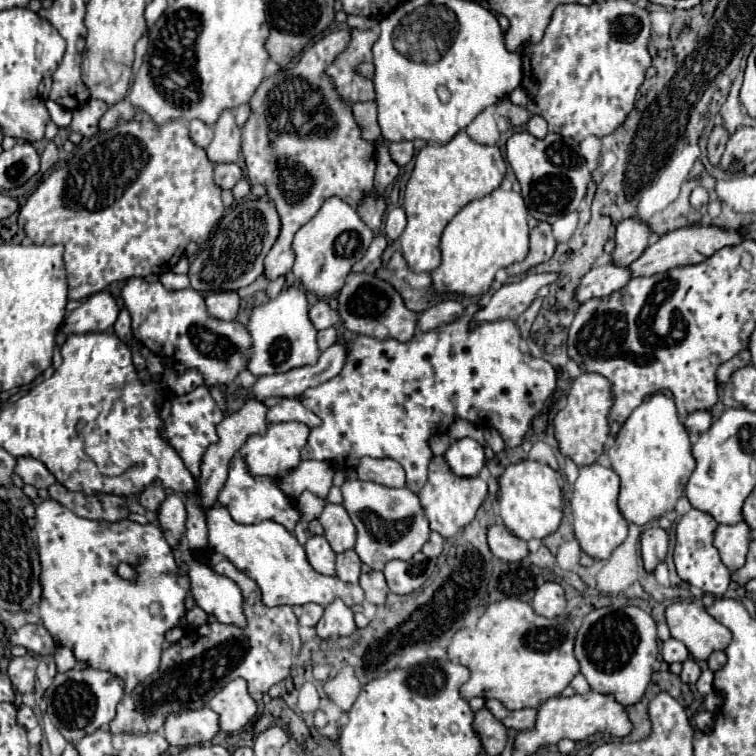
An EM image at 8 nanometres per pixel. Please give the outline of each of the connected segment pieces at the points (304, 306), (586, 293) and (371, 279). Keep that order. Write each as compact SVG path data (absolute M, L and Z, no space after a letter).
M285 288L277 298L253 308L247 330L253 338L253 348L245 352L249 358L247 370L251 370L255 376L289 372L297 366L315 364L319 358L317 330L309 320L309 302L305 290L301 288Z
M597 264L593 266L581 280L575 298L579 302L585 302L589 298L601 298L601 296L609 296L615 290L621 290L629 280L631 280L631 272L629 266L621 268L615 264Z
M349 274L337 300L345 328L357 334L365 334L381 340L395 338L401 342L409 342L417 330L417 314L403 306L399 292L389 282L379 280L373 274Z

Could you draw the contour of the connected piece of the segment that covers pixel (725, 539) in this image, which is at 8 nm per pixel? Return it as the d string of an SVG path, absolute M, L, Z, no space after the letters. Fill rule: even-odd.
M745 522L733 526L719 524L719 528L715 530L715 546L719 550L723 564L731 572L737 572L737 568L745 564L745 556L749 548L749 526Z

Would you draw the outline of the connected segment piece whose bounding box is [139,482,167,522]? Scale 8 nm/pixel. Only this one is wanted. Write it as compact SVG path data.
M159 482L151 484L149 488L145 488L145 490L141 492L141 496L139 496L139 504L141 504L147 512L151 512L151 514L153 514L153 522L157 522L155 514L159 512L161 500L165 500L165 496L167 496L167 492L161 488L161 484L159 484Z

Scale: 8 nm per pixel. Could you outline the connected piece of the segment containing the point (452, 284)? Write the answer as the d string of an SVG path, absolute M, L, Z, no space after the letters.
M497 188L493 194L469 202L443 230L441 236L443 262L431 272L435 292L451 292L461 296L485 294L499 268L521 262L529 252L527 208L521 194Z

